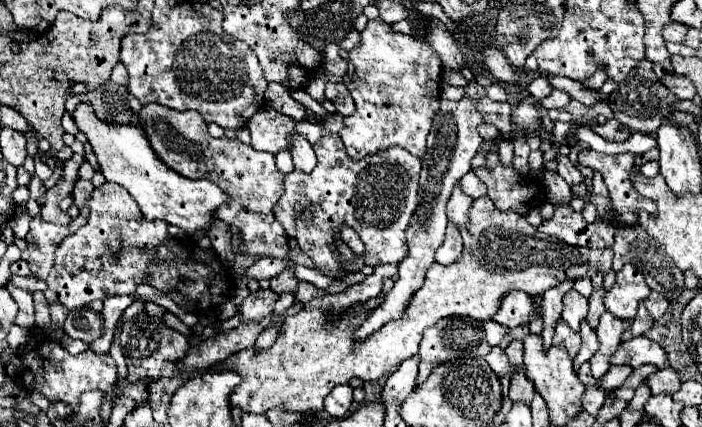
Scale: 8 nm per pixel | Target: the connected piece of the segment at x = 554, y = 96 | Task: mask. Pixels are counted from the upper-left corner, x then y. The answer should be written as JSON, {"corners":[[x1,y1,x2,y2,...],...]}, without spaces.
{"corners":[[552,90,552,94,550,94,548,98,544,98,540,104,542,104,546,110,550,110,550,108,564,108,568,102,570,102,570,100,566,100,560,90]]}

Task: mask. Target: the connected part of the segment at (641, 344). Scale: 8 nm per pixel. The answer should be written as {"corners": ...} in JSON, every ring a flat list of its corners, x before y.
{"corners":[[636,336,632,340,626,340,618,346,618,350,610,356,612,366,632,366,638,368,642,364,654,364,658,368,666,368,666,354,660,348,660,344,648,340,646,336]]}

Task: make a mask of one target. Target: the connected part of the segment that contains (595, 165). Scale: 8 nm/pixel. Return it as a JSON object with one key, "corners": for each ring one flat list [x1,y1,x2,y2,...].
{"corners":[[582,150,578,154,578,162,582,166,598,170,604,176,604,182,610,190,614,214,620,224,634,224,638,208,654,214,654,202,650,202,650,198,640,196,630,182,630,170,634,168,634,154,612,156,594,150]]}

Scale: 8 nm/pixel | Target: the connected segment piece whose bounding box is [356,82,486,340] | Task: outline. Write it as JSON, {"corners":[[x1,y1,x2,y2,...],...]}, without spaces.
{"corners":[[470,82,466,86,466,94,460,102,440,100,440,112,436,114,432,132,428,136,428,150,422,156,422,172,420,172,420,188,418,188,420,202,410,218,408,228,406,228,406,240,408,240,410,250,408,250,408,256,400,262,400,272,398,272,400,280,388,292,386,300,360,326,360,330,356,332,358,340,370,336,378,328,382,328,388,320,400,316,402,310,406,308,406,302,410,300,410,294,414,294,414,290,418,290,418,286,422,286,424,274,430,268,430,264,434,262,436,250,444,242,444,232,446,232,446,224,448,224,446,202,452,194,452,188,460,182,460,178,472,170,470,160,474,158,474,154,478,152,478,148,482,144,482,138,476,130,476,126,482,122,482,116,476,110,476,98,482,98,484,94,486,94,484,86,478,86,478,82]]}

